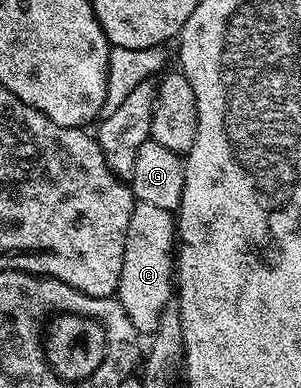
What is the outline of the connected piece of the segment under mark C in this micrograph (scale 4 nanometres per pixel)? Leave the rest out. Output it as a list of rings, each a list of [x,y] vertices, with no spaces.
[[[146,201],[134,204],[131,223],[127,227],[127,239],[123,251],[123,271],[119,275],[115,294],[125,312],[124,320],[130,321],[141,333],[152,335],[159,327],[159,315],[163,307],[175,297],[175,246],[179,241],[179,225],[174,214],[163,207],[155,207]]]

